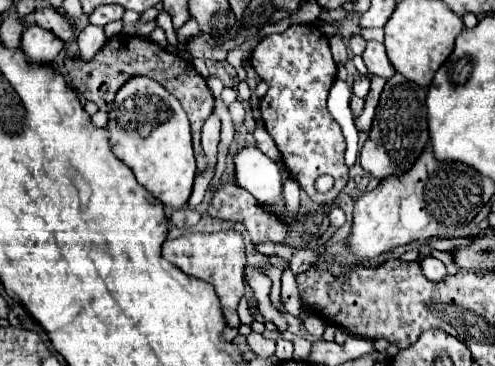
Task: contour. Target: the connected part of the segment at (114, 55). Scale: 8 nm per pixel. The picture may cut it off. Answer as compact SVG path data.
M117 34L117 36L107 40L107 44L95 54L93 60L89 60L89 62L83 62L79 58L65 60L65 68L67 68L67 74L71 78L73 88L85 100L93 100L99 106L99 110L103 110L103 112L107 112L111 108L117 90L131 76L147 76L147 78L153 78L155 82L159 82L163 88L167 88L181 102L183 110L187 112L187 118L191 122L193 150L195 150L195 158L197 158L197 168L203 168L205 156L203 156L203 150L201 150L201 126L211 116L215 98L213 98L211 90L207 88L205 80L195 72L191 62L187 62L187 60L175 56L175 54L169 54L167 50L157 46L155 42L149 42L149 38Z

